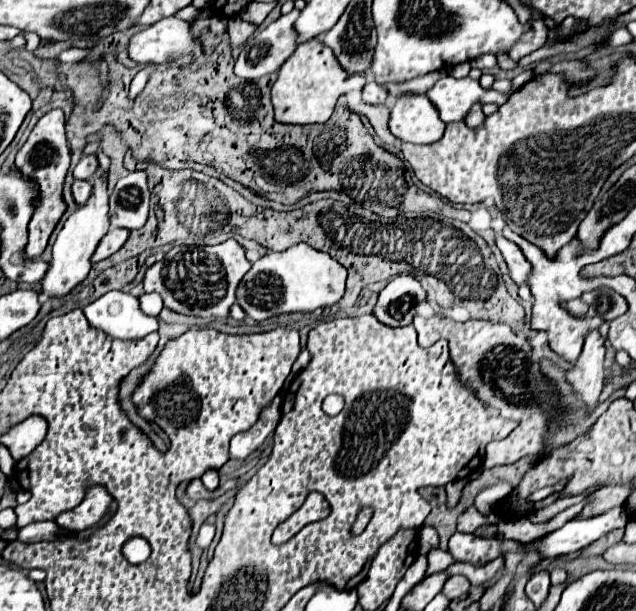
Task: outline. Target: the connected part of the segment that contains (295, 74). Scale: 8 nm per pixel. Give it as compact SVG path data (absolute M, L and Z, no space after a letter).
M313 37L313 41L299 45L279 69L279 77L271 89L275 119L295 125L325 123L331 117L333 107L341 95L347 95L349 102L360 103L365 83L365 73L349 73L347 69L343 69L337 57L333 57L333 51L325 47L319 37Z

